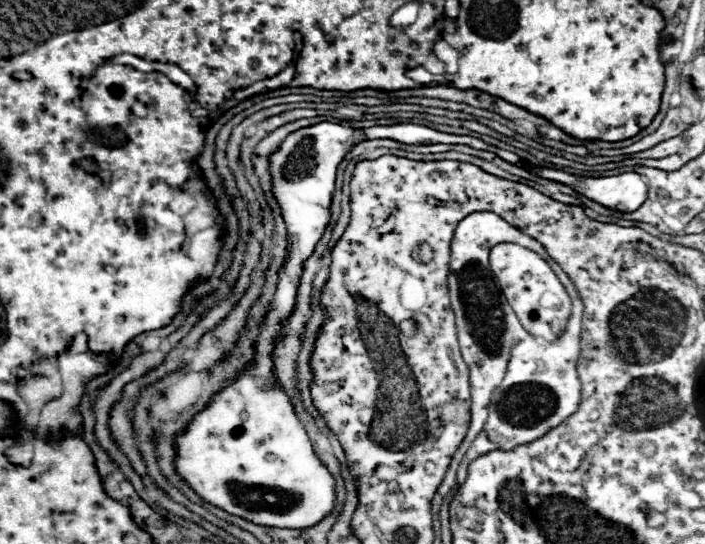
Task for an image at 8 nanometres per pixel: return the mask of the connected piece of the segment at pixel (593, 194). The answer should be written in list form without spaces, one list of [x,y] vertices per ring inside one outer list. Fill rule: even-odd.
[[[539,167],[539,169],[535,169],[535,173],[539,177],[565,183],[565,185],[573,187],[577,193],[581,193],[609,209],[617,209],[621,213],[639,209],[643,205],[643,201],[647,199],[645,179],[635,171],[627,171],[627,173],[613,175],[613,177],[577,177],[577,175],[559,171],[559,169]]]

